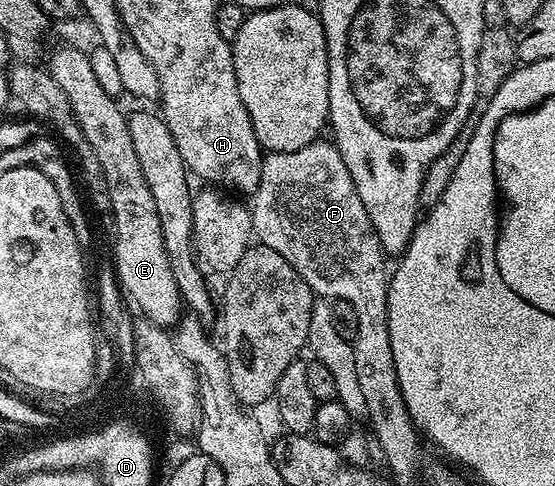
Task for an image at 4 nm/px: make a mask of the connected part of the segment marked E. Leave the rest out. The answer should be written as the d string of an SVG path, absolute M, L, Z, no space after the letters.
M59 47L51 55L51 64L49 64L49 70L53 81L57 81L57 85L61 85L61 89L65 93L65 97L69 101L71 106L71 114L73 116L74 126L79 126L79 131L83 134L83 139L88 143L90 154L97 157L97 161L101 165L101 173L105 173L105 181L107 182L107 192L109 193L109 201L111 202L111 210L109 212L110 218L115 218L115 247L113 246L113 264L114 271L118 278L118 284L120 288L136 303L137 306L143 310L142 314L150 321L150 323L156 323L159 327L170 328L172 325L178 324L181 318L181 300L179 297L179 290L177 289L177 281L173 277L173 269L169 265L169 257L165 253L165 245L163 244L163 238L161 237L161 221L157 217L157 208L153 201L153 193L149 193L149 184L145 182L145 177L141 173L141 165L137 162L137 152L133 149L133 141L129 138L129 125L127 124L127 115L125 111L122 111L118 107L116 96L105 93L105 89L101 89L101 85L97 85L97 77L93 73L93 65L91 64L91 56L85 50L78 51L75 47Z

